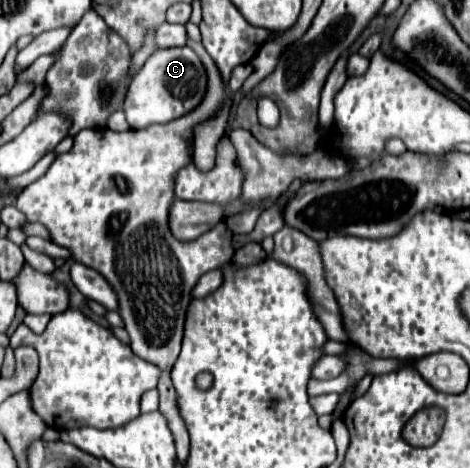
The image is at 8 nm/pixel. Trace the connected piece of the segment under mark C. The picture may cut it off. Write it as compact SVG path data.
M191 47L157 49L143 69L133 77L123 111L133 129L149 127L153 123L169 123L187 115L201 103L207 91L207 71Z

